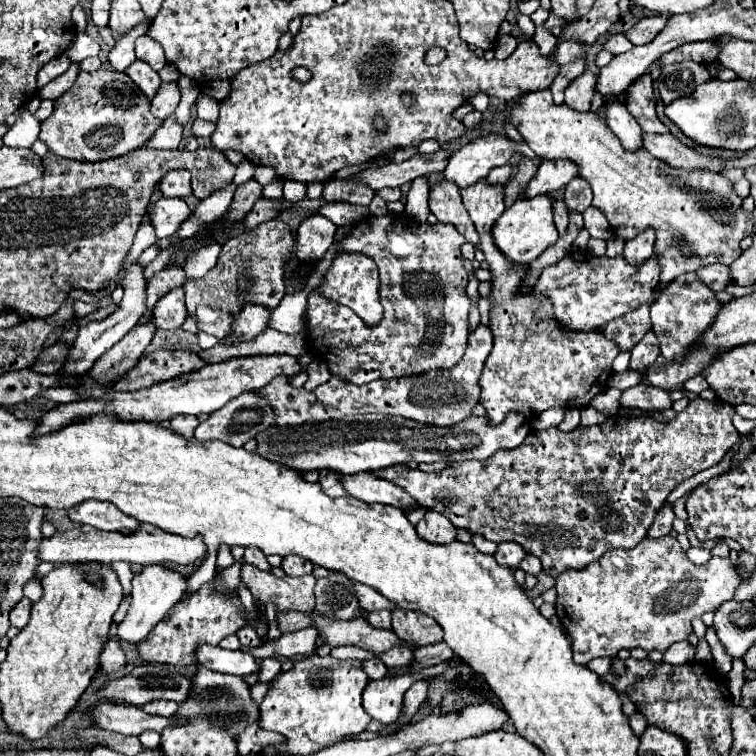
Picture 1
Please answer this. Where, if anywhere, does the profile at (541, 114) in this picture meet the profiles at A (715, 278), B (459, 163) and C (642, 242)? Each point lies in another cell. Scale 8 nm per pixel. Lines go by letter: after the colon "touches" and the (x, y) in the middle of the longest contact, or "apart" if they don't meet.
A: touches (711, 263)
B: touches (531, 148)
C: touches (644, 230)

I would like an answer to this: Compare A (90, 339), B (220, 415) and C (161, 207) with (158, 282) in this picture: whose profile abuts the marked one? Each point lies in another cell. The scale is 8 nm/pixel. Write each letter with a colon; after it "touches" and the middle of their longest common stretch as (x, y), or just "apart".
A: touches (146, 301)
B: apart
C: apart

